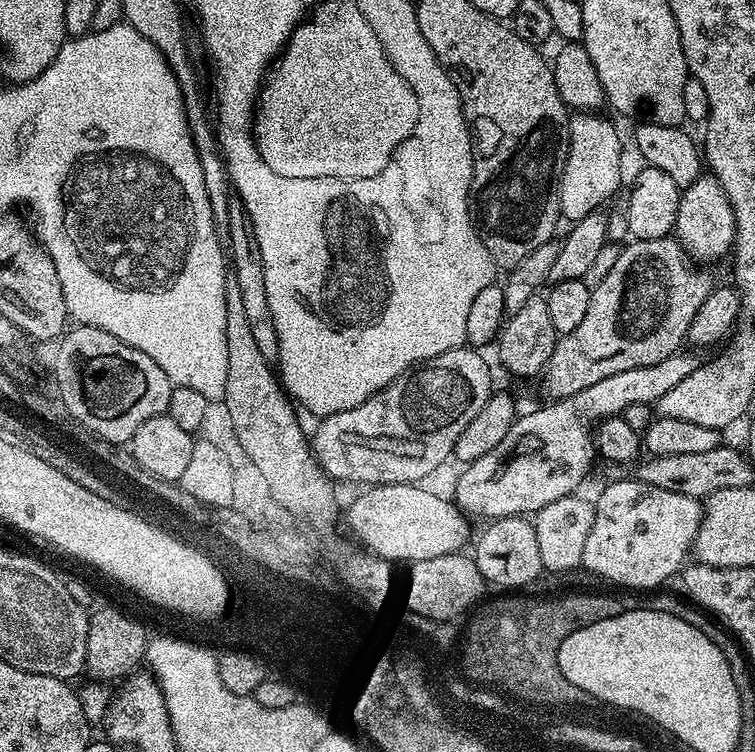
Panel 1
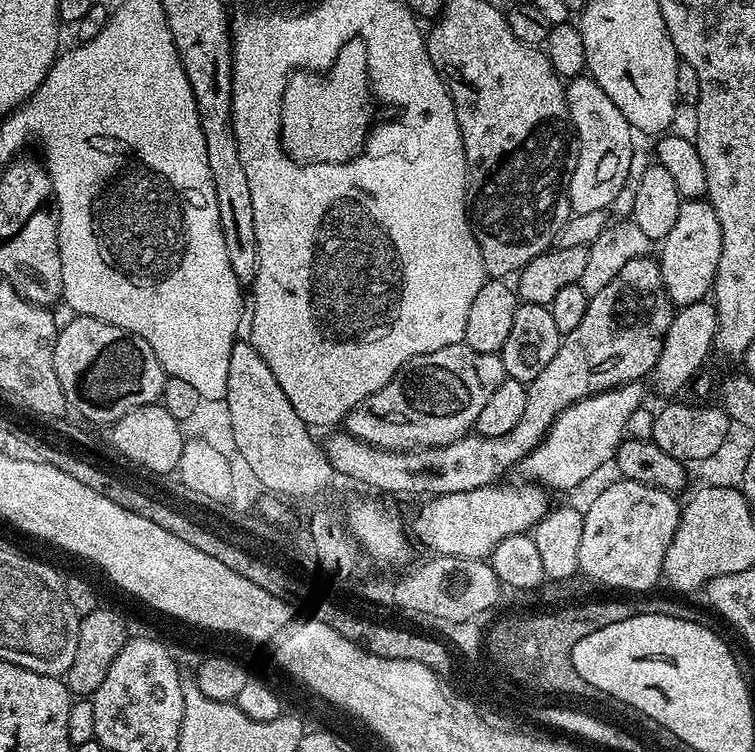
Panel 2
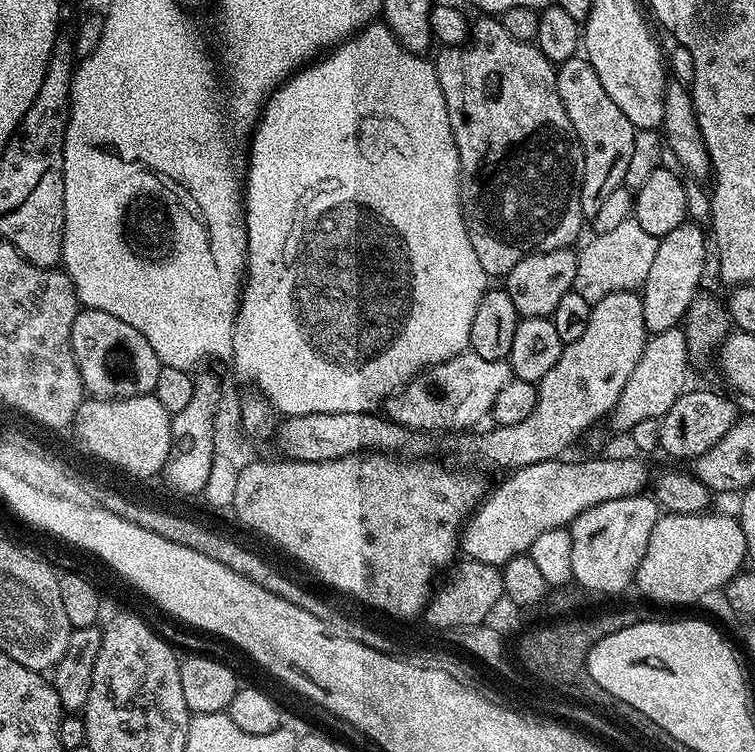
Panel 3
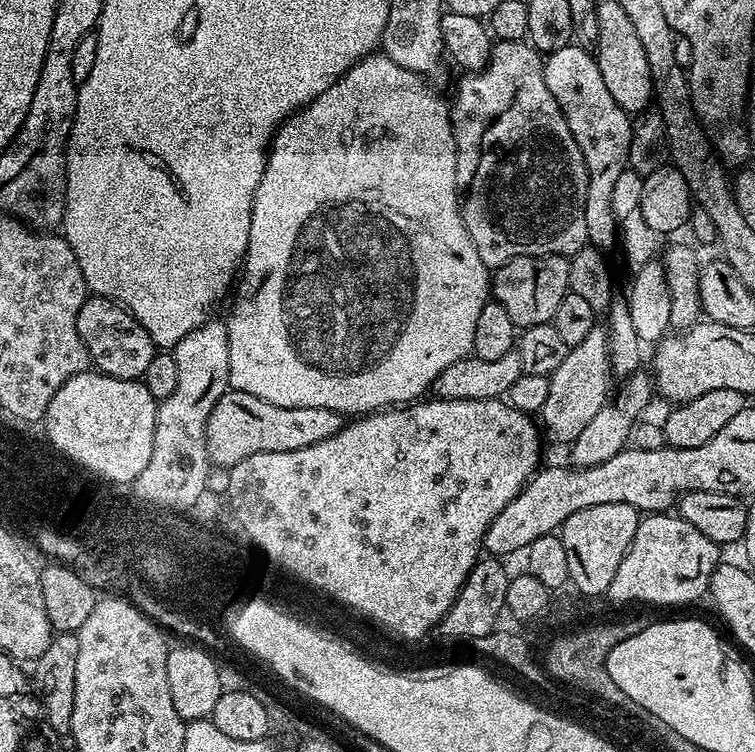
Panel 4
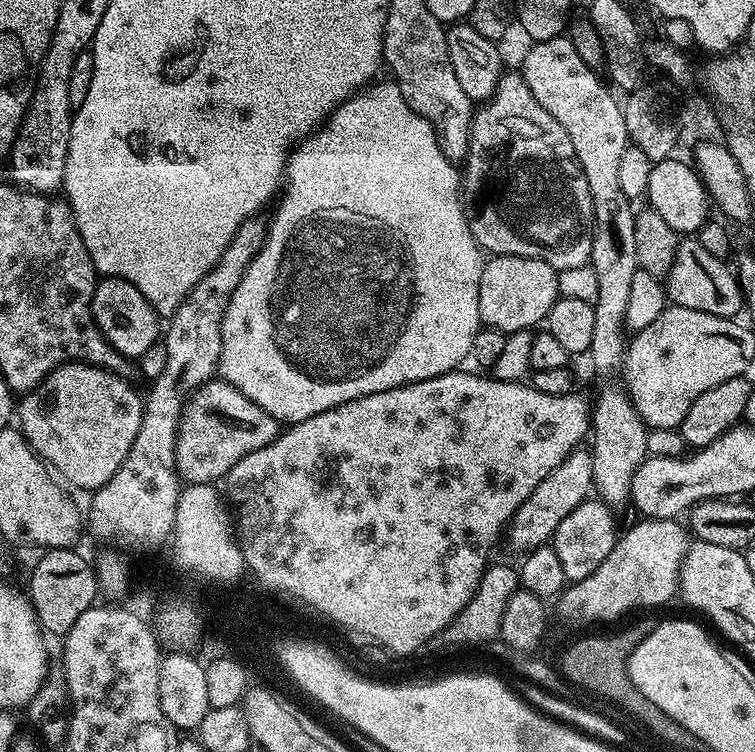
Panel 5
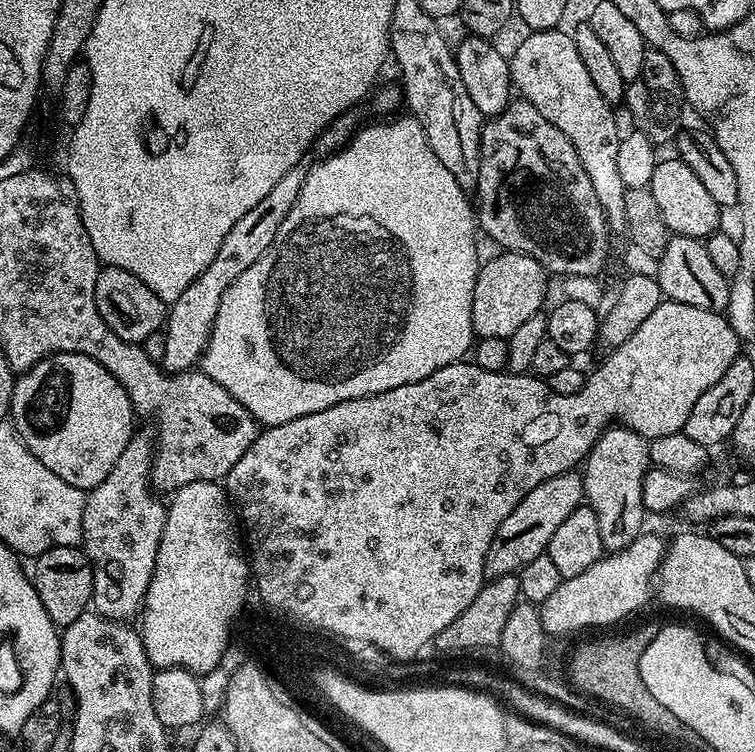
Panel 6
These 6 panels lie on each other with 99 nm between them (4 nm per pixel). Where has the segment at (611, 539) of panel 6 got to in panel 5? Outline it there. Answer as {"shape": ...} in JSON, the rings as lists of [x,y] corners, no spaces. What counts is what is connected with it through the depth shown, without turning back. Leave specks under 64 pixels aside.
{"shape":[[[623,387],[620,388],[604,388],[600,393],[596,396],[596,404],[594,400],[594,407],[590,412],[590,441],[592,440],[592,444],[590,443],[590,451],[592,453],[592,461],[594,462],[594,478],[592,479],[592,483],[594,485],[594,492],[599,499],[603,500],[605,504],[609,506],[617,506],[616,504],[620,504],[623,500],[627,501],[632,494],[632,479],[634,478],[634,474],[638,470],[638,466],[644,459],[648,456],[648,447],[646,446],[646,438],[648,437],[649,429],[646,427],[644,419],[638,414],[638,410],[635,406],[632,405],[632,397],[628,395],[627,391]]]}

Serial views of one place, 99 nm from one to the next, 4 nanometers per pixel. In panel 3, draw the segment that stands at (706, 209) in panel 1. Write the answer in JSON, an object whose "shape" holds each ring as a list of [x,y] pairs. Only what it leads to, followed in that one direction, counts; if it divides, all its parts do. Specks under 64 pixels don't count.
{"shape":[[[695,222],[679,224],[670,234],[659,237],[660,245],[650,272],[646,276],[640,301],[642,302],[642,318],[646,322],[649,333],[677,327],[683,321],[690,302],[694,302],[697,292],[701,291],[700,279],[704,276],[704,259],[709,259],[710,248],[704,245],[705,229]]]}

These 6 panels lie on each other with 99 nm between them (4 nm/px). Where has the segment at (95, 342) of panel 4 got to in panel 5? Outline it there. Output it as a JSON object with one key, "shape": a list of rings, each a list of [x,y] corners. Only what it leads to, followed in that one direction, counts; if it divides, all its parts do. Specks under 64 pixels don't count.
{"shape":[[[109,276],[97,283],[92,295],[92,317],[112,349],[126,358],[146,354],[146,350],[150,350],[150,346],[158,343],[162,336],[162,320],[154,306],[142,298],[142,292],[136,286],[117,276]]]}

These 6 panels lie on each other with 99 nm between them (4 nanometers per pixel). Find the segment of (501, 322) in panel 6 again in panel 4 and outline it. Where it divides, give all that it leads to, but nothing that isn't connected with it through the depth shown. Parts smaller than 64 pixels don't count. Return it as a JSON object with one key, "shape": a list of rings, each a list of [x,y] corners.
{"shape":[[[515,256],[495,269],[490,280],[491,299],[498,301],[502,310],[510,314],[517,329],[549,323],[554,318],[554,310],[558,310],[558,302],[569,292],[568,263],[566,256]]]}

